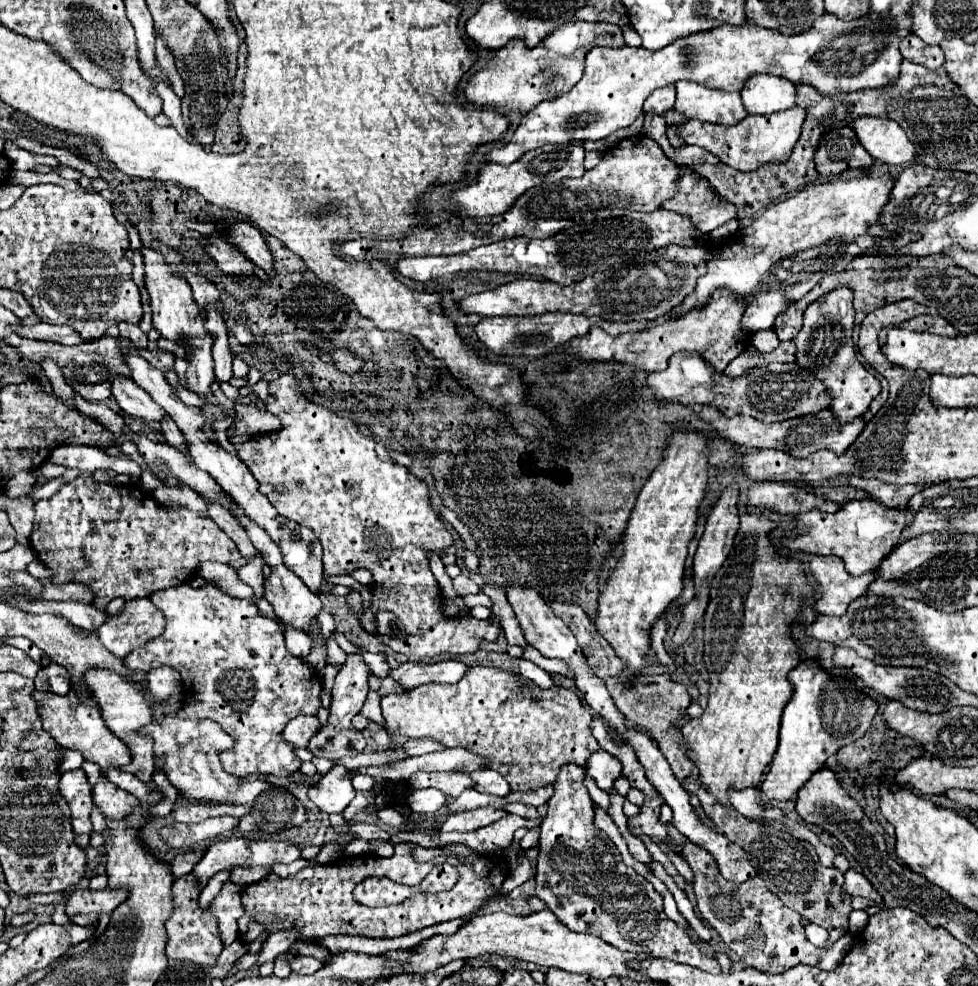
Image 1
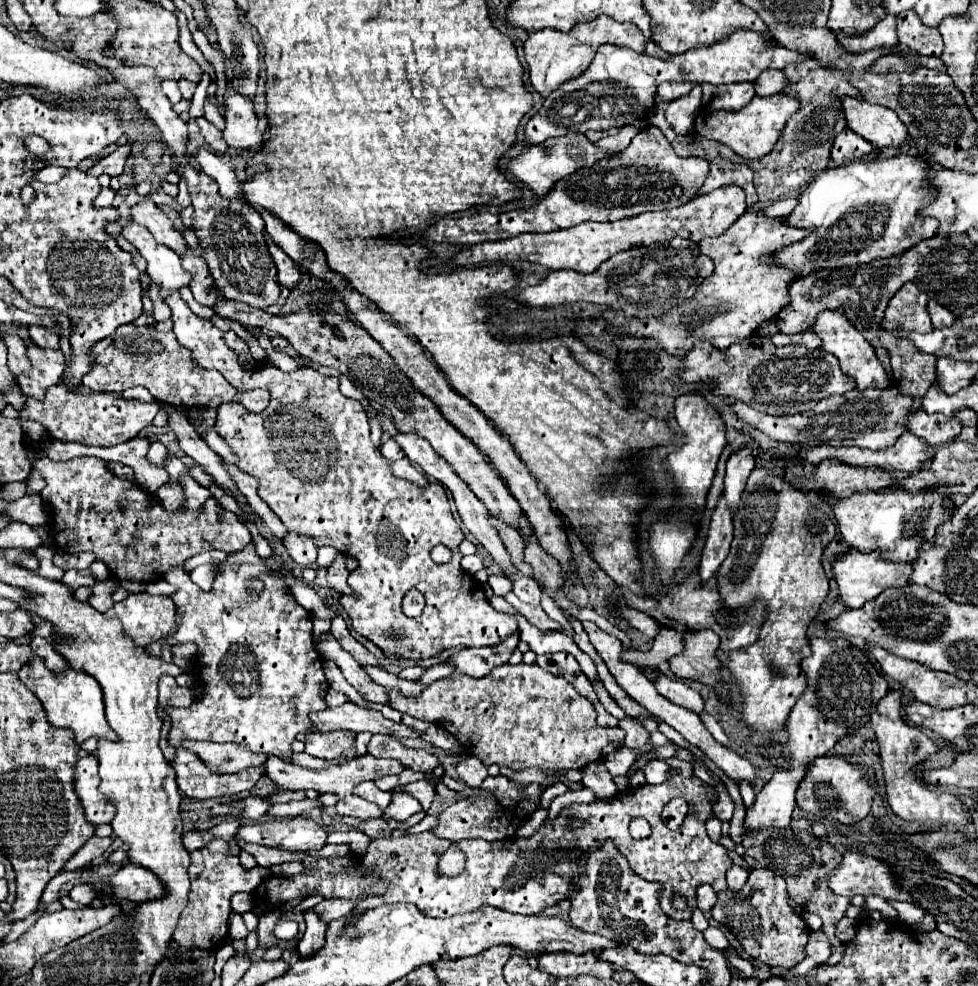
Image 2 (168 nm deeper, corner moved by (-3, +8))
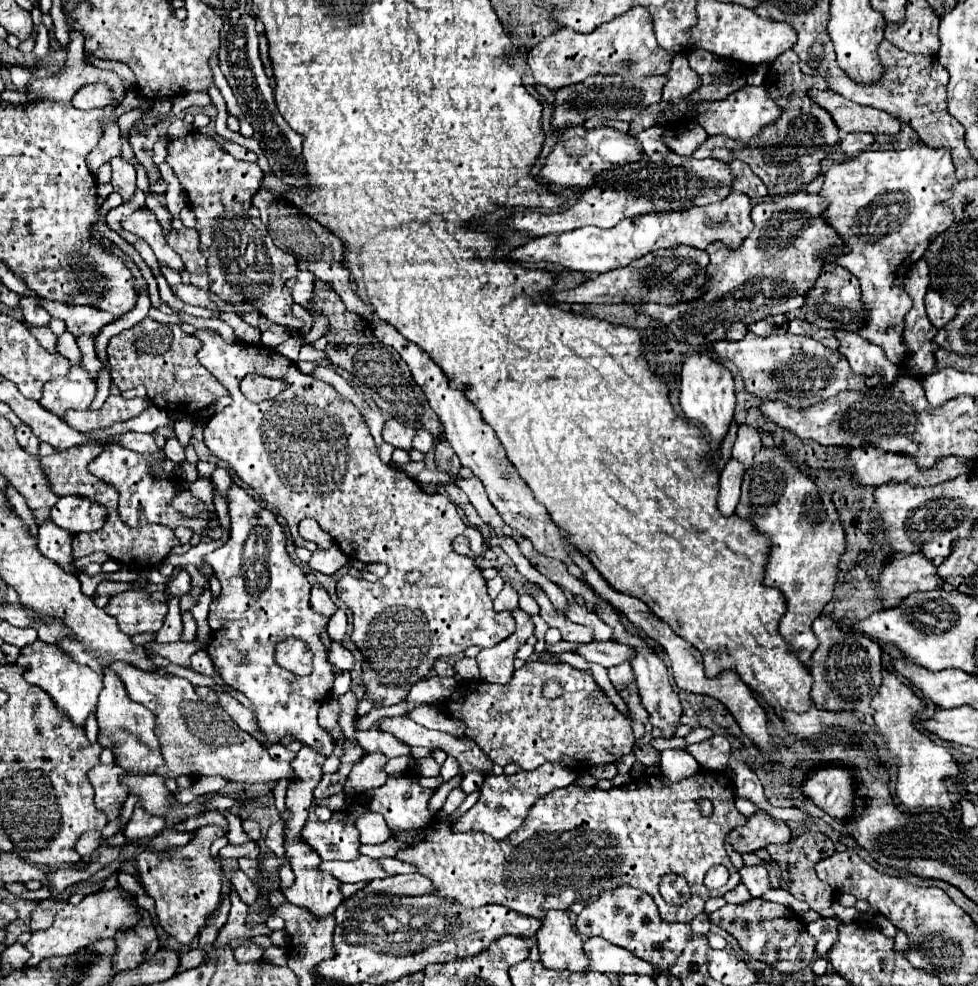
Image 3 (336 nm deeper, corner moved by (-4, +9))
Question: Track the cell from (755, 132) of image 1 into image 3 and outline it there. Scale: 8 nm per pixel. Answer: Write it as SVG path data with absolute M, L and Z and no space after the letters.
M744 86L740 90L736 90L734 94L730 94L728 98L724 100L708 100L708 102L700 102L700 104L688 104L686 100L680 100L678 104L674 104L672 108L668 108L658 120L656 124L658 126L666 126L668 122L672 122L672 116L676 114L688 114L692 116L710 136L714 134L724 134L724 136L730 136L730 138L736 138L736 140L742 140L744 144L750 142L754 136L760 134L762 126L774 122L782 112L780 112L780 106L768 96L766 88L764 86Z

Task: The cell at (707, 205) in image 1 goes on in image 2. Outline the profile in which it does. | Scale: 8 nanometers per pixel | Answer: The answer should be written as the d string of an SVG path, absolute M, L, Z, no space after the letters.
M713 159L711 171L709 171L703 187L699 189L699 195L709 193L709 191L723 187L723 185L741 187L747 195L747 207L749 209L753 205L757 205L757 193L755 193L755 187L753 187L753 173L747 165L737 165L737 163L731 163L727 159Z

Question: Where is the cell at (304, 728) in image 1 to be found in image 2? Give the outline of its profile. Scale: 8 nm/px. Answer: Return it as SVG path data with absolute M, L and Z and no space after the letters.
M347 701L335 709L323 709L309 715L311 727L307 731L327 731L327 729L349 729L349 731L369 731L369 733L385 733L397 737L419 737L419 733L411 731L403 723L395 723L383 717L379 711L359 707Z

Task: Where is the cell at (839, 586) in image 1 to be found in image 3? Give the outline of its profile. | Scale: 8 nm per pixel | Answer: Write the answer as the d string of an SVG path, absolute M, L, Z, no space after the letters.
M910 554L906 558L892 558L880 570L876 592L884 608L898 606L912 592L944 588L944 580L936 574L936 566L924 554Z

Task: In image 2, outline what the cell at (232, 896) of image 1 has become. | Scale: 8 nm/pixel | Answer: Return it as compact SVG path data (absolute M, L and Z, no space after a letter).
M235 893L233 897L231 897L231 911L233 913L245 913L245 911L251 911L251 907L253 907L253 897L251 897L251 893Z

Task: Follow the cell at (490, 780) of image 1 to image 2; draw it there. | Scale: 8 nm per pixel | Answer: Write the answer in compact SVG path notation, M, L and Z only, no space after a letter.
M463 755L463 759L457 765L457 775L463 779L469 787L479 787L487 779L487 767L475 759L473 755Z

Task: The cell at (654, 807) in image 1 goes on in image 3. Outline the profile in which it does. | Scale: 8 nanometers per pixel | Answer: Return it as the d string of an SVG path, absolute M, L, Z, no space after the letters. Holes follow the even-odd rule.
M696 772L694 776L682 778L678 782L668 780L664 774L644 774L612 790L586 788L572 782L570 786L540 798L540 802L534 802L522 826L514 830L506 840L494 840L484 832L454 834L446 824L434 824L424 842L400 850L396 858L414 864L420 874L428 876L436 886L438 896L452 896L454 902L466 908L504 904L524 916L544 918L550 908L568 910L576 902L588 904L600 898L600 894L604 894L606 890L616 890L626 884L646 890L654 898L662 920L688 924L694 916L704 912L704 904L708 898L722 896L738 884L738 870L732 866L730 856L724 848L728 832L736 826L744 826L746 822L746 816L742 816L734 808L734 800L734 780L724 772ZM704 798L712 802L714 812L710 816L700 814L698 802ZM716 864L728 868L730 880L726 886L714 892L706 888L704 876L708 868ZM666 872L676 872L686 878L690 886L690 900L684 906L670 906L660 896L658 884Z

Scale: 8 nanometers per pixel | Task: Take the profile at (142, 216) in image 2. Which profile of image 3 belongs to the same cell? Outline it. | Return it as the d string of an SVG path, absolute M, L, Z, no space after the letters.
M112 158L108 162L112 166L112 180L114 192L118 192L124 200L130 200L136 190L136 170L132 164L128 164L124 158Z

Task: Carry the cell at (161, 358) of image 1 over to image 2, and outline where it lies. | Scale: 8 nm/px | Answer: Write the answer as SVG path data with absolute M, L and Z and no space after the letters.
M133 323L123 325L123 327L119 327L119 331L115 331L115 335L109 335L109 337L101 339L99 343L95 343L95 347L91 347L91 351L89 351L89 357L93 359L93 363L91 363L91 371L87 375L83 375L83 385L91 391L123 393L129 387L143 385L151 391L151 395L157 401L173 403L177 407L215 407L217 409L221 403L231 401L231 403L241 403L251 413L259 413L269 405L267 389L253 389L253 391L239 393L233 385L227 383L227 379L219 371L195 369L191 365L191 351L187 347L181 347L173 333L159 333L159 331L155 331L155 327L135 327Z

